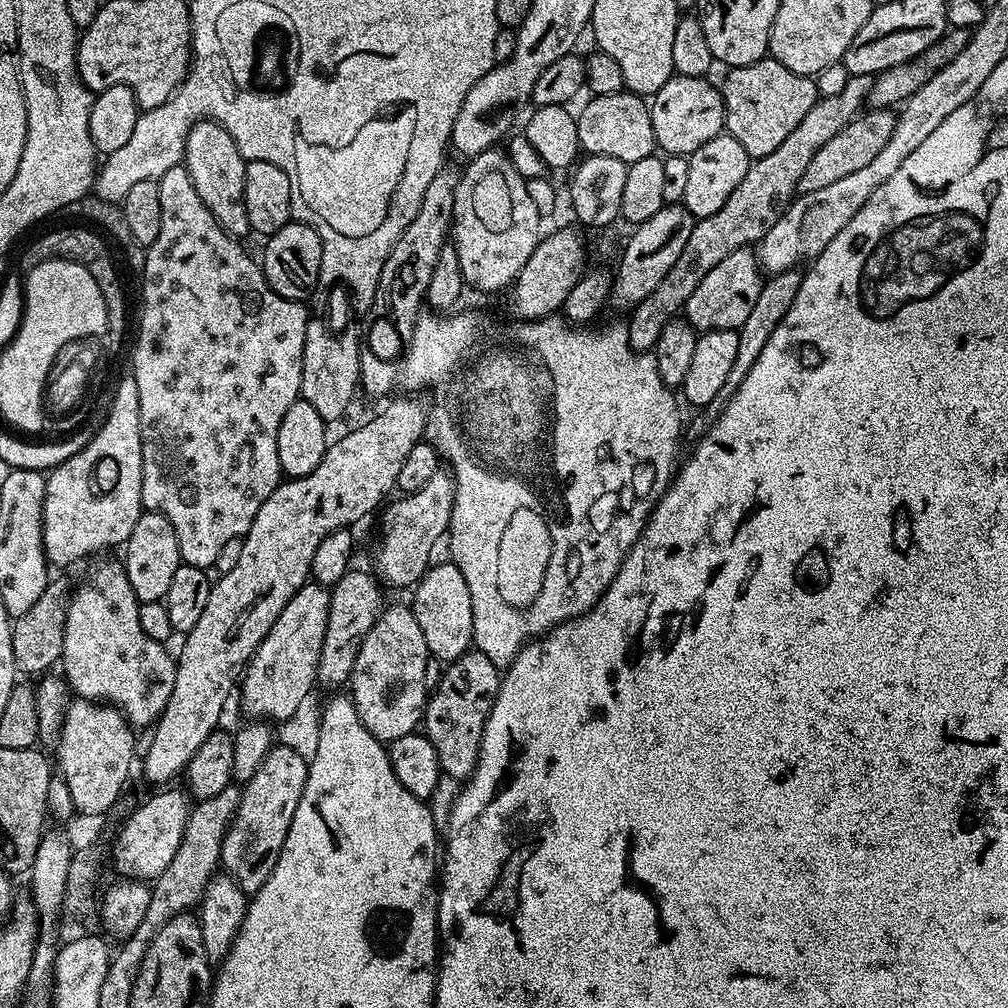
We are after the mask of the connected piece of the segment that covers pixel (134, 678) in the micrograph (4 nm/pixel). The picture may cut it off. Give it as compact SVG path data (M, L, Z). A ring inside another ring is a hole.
M119 559L99 560L89 570L88 577L77 586L76 593L71 593L58 664L64 667L63 679L77 697L111 704L126 717L133 729L147 729L155 725L166 702L170 702L176 677L176 656L168 653L161 641L150 638L150 634L144 633L142 626L138 626L141 603L130 586L130 578L126 578L123 563Z

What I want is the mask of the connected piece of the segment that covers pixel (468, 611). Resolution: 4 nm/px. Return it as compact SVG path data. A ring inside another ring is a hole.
M433 563L424 577L416 581L410 595L410 607L426 638L429 657L451 662L473 647L474 610L470 606L470 590L466 586L466 578L462 578L462 570L458 570L456 564Z

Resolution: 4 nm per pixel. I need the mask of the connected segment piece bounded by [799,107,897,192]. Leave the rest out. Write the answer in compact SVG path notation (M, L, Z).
M891 107L861 111L845 128L838 130L838 134L834 134L834 138L830 138L830 142L826 142L826 146L814 154L814 158L810 158L810 166L802 170L799 191L822 190L822 186L830 186L830 182L838 182L838 178L846 178L846 174L854 174L854 170L870 166L870 162L874 162L874 154L878 154L878 150L890 142L896 118L897 113Z

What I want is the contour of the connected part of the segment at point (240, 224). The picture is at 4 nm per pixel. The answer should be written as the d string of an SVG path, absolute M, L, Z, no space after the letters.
M197 120L190 130L184 147L182 167L190 174L190 182L194 182L194 190L198 190L198 198L206 202L206 210L214 214L218 226L226 230L233 238L249 235L250 229L246 218L246 161L238 150L234 138L215 120Z

